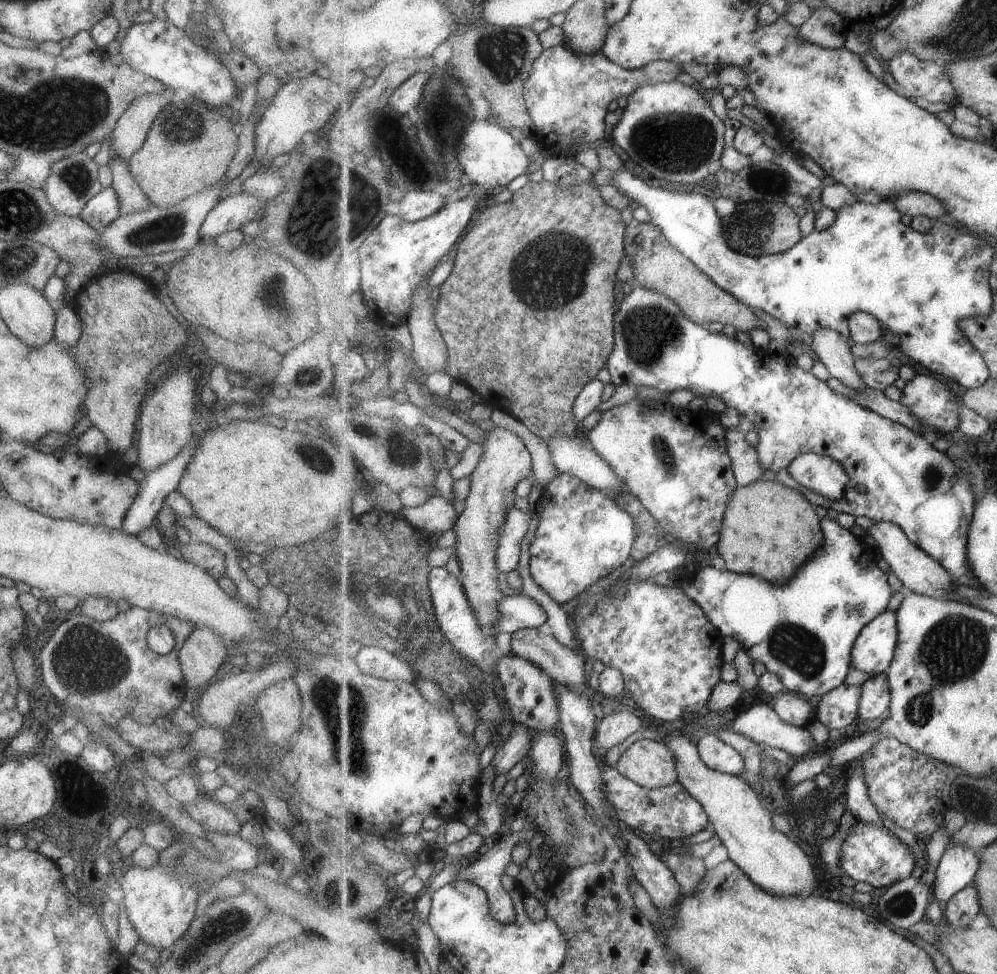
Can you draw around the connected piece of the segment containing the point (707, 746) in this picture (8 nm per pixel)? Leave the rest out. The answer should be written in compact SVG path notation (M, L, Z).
M705 733L701 735L698 748L701 751L700 755L705 764L719 772L735 776L740 776L744 772L745 764L743 763L743 756L735 748L725 744L715 734Z

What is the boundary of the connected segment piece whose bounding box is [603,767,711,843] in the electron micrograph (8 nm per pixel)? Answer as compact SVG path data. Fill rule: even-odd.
M610 767L603 773L603 782L605 796L611 802L617 818L629 824L632 829L678 843L703 832L711 824L705 807L679 781L665 788L649 789Z

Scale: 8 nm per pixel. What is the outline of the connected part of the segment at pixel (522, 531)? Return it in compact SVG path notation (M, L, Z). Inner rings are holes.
M513 508L507 526L503 528L503 542L499 544L498 560L501 573L508 574L519 566L523 554L523 538L531 524L531 512Z

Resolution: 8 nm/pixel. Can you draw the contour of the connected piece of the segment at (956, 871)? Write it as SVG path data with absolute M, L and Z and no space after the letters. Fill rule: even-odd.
M948 844L947 850L936 870L934 895L944 906L963 888L975 880L981 868L978 850L965 844Z

